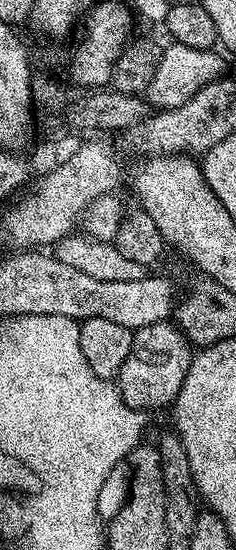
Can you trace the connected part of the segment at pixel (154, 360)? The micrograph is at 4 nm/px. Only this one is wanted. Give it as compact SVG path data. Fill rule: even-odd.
M173 322L144 326L137 329L133 337L132 350L128 358L124 358L124 366L120 366L116 377L116 387L122 395L122 401L139 410L173 405L190 369L190 341Z

